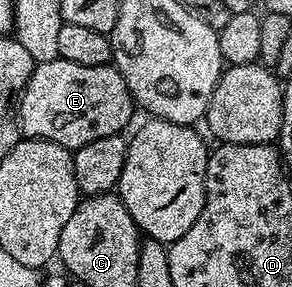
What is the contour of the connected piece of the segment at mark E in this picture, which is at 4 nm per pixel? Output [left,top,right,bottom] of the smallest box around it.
[17,59,133,150]

